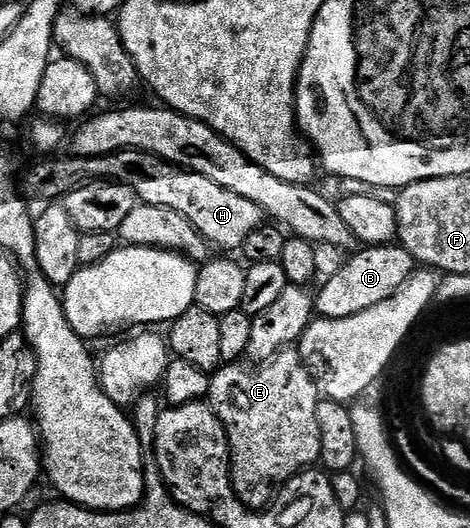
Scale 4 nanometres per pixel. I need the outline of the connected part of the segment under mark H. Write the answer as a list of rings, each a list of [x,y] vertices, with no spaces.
[[[118,151],[101,157],[81,157],[70,153],[64,154],[64,159],[59,157],[47,157],[44,163],[35,163],[27,171],[27,176],[22,176],[21,187],[32,200],[47,199],[43,201],[62,201],[73,189],[85,185],[88,181],[105,179],[112,183],[123,183],[135,194],[136,200],[149,205],[165,205],[165,209],[177,209],[181,217],[185,217],[201,233],[201,237],[211,244],[212,248],[221,250],[223,253],[235,253],[242,248],[245,237],[253,233],[253,229],[264,226],[265,216],[261,205],[253,205],[253,201],[241,197],[238,193],[231,193],[229,189],[223,189],[217,185],[217,181],[209,181],[209,177],[201,177],[201,173],[185,171],[182,167],[174,167],[164,159],[158,159],[144,151]]]

